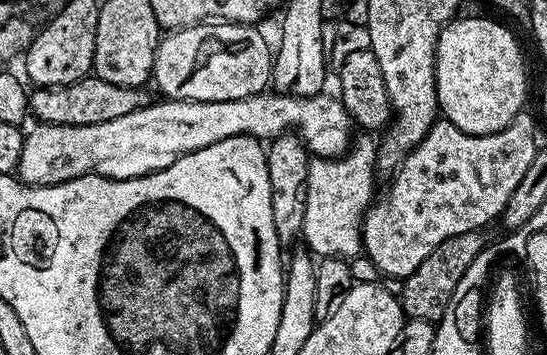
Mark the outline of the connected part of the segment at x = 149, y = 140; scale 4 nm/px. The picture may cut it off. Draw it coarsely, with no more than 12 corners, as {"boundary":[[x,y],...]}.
{"boundary":[[333,95],[148,102],[92,126],[35,123],[23,184],[131,180],[212,142],[296,130],[352,144]]}

